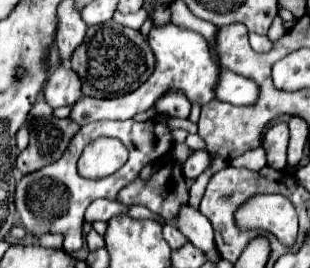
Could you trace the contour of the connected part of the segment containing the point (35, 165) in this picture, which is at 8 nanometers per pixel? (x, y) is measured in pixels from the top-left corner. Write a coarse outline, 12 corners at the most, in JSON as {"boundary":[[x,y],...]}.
{"boundary":[[38,97],[24,125],[30,145],[16,159],[22,175],[58,161],[80,131],[54,119]]}

